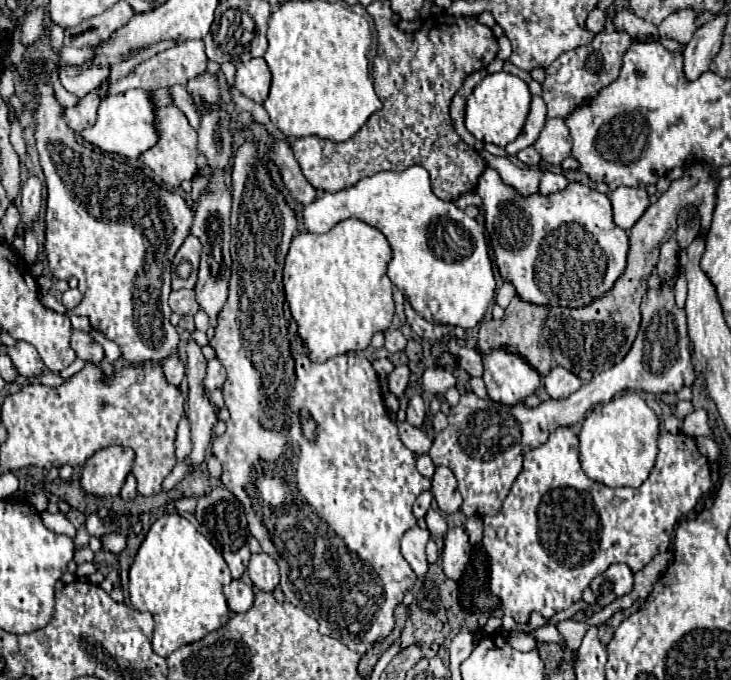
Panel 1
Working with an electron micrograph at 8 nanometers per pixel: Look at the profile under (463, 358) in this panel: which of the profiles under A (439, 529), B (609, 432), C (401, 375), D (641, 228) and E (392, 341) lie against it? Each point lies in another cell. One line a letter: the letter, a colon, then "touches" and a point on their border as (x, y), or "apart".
A: apart
B: apart
C: apart
D: touches (477, 350)
E: apart

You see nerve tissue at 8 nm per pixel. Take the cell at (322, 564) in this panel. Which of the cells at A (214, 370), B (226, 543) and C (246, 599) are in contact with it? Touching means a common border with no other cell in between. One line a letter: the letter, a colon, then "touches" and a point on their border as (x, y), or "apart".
A: touches (224, 369)
B: touches (241, 506)
C: apart

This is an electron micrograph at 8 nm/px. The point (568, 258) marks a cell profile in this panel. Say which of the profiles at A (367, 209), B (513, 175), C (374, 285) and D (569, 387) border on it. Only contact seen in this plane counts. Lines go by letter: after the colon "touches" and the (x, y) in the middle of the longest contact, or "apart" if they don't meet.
A: touches (486, 235)
B: touches (508, 184)
C: apart
D: apart

